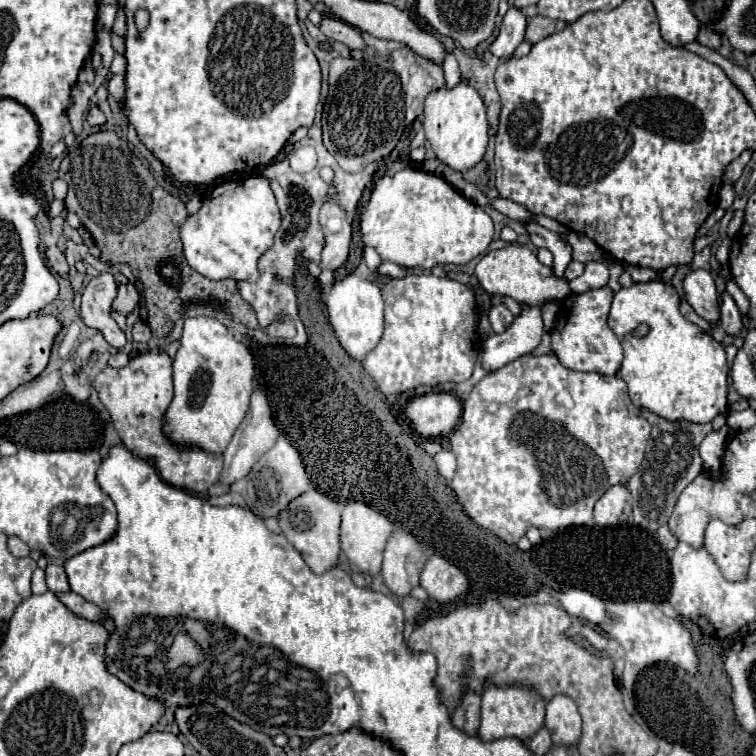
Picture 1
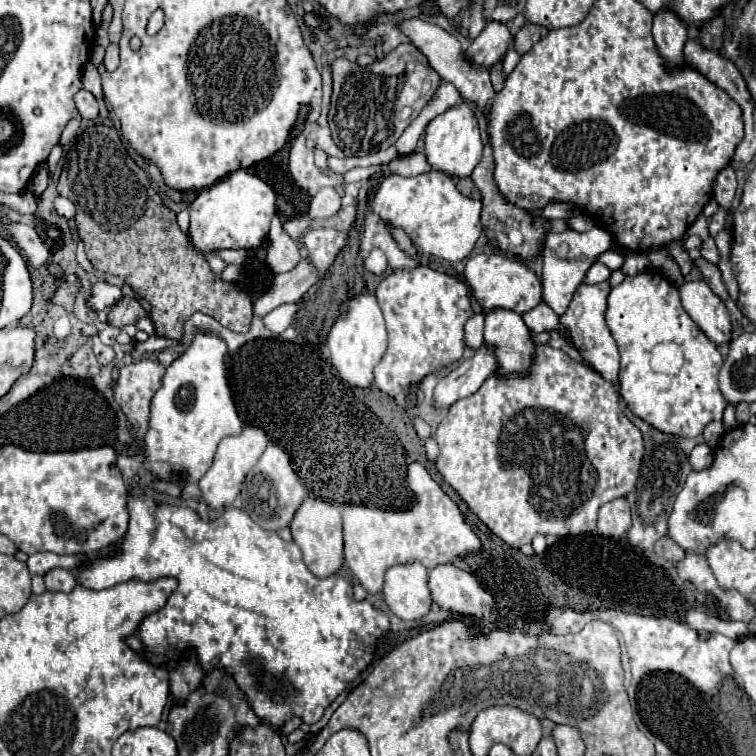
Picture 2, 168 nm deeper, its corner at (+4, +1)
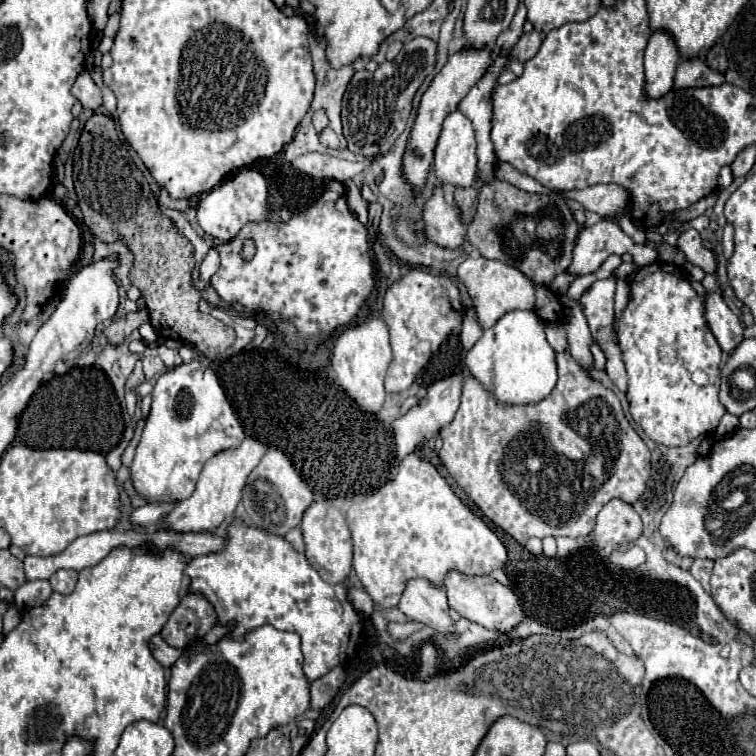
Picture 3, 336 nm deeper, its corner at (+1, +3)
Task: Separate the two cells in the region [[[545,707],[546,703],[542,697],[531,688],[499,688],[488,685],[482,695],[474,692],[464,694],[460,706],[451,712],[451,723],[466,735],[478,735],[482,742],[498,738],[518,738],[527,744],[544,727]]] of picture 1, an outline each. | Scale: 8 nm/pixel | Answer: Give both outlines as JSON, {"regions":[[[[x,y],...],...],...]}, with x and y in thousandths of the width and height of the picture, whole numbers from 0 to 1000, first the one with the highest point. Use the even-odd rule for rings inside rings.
{"regions":[[[[646,906],[636,919],[636,947],[632,976],[648,981],[659,976],[685,976],[697,981],[720,962],[722,930],[708,913],[694,909],[660,910]]],[[[627,915],[614,918],[612,926],[597,942],[597,956],[601,963],[611,966],[614,971],[628,974],[632,968],[636,947],[636,919]]]]}

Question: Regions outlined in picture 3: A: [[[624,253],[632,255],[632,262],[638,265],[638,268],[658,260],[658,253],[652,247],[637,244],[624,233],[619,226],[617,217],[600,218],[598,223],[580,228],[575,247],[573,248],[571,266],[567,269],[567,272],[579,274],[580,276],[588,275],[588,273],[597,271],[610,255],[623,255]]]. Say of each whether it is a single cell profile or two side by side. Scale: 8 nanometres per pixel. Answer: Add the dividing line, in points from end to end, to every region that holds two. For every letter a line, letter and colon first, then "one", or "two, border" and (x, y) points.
A: one

